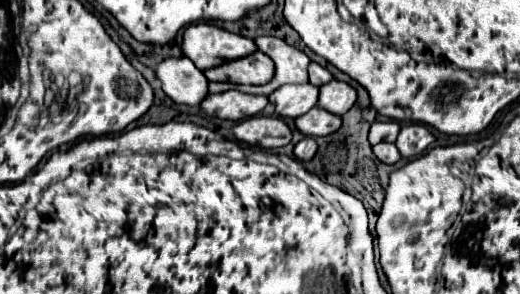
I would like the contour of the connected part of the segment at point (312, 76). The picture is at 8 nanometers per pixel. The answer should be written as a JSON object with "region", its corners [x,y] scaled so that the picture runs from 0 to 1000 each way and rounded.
{"region":[[[596,214],[596,228],[592,228],[592,276],[600,289],[615,296],[615,289],[627,289],[631,276],[638,276],[638,255],[623,228],[615,228],[612,214]]]}

